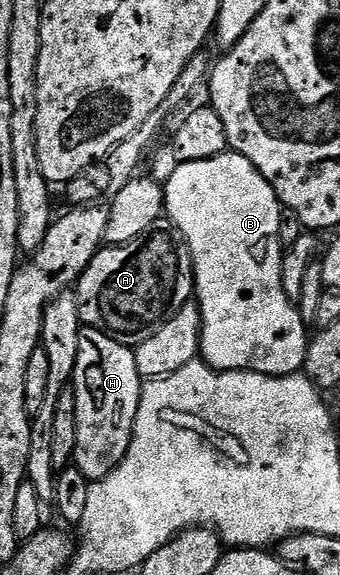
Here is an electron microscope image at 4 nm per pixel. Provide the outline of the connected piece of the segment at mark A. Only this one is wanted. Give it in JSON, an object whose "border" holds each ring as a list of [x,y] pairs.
{"border":[[[163,218],[148,226],[144,234],[132,238],[132,242],[99,248],[77,282],[76,295],[79,318],[85,327],[100,330],[108,334],[108,338],[127,346],[144,342],[144,338],[152,338],[152,334],[156,334],[156,330],[160,330],[160,326],[164,326],[172,314],[191,303],[195,295],[194,263],[184,234],[169,218]]]}

